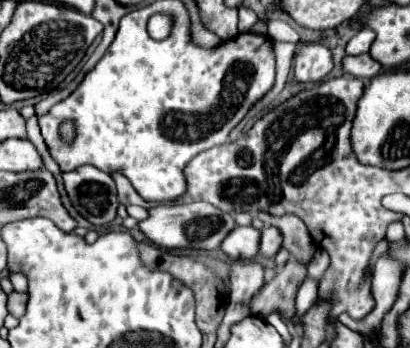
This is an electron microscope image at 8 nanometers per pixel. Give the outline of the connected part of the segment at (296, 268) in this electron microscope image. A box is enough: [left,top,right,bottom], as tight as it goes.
[248,257,306,319]

